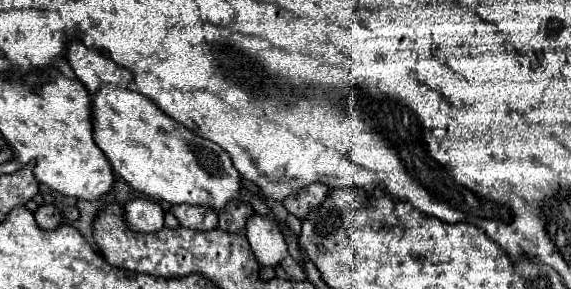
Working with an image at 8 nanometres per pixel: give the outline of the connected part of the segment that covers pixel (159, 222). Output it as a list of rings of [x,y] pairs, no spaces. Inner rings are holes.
[[[132,199],[124,205],[124,223],[136,233],[158,233],[164,227],[164,211],[156,201]]]

